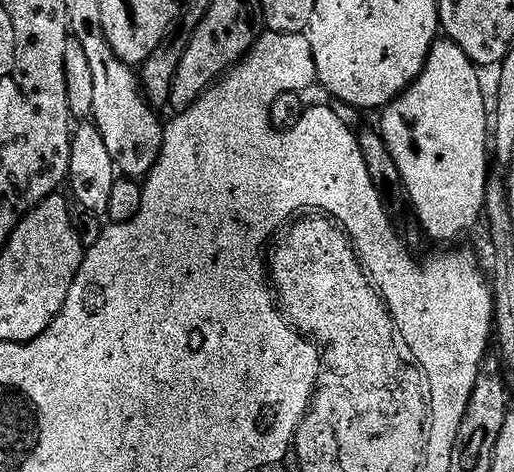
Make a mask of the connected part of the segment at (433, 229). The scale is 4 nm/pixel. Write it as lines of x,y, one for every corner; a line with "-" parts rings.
447,37
437,38
431,53
428,54
428,60
420,76
416,78
412,86
403,95
392,100
387,107
383,108
384,120
378,124
378,130
383,135
390,153
394,157
394,165
398,165
400,183
402,187
408,190
408,199
412,202
413,209
416,210
417,221
424,226
424,231
430,238
437,239
440,243
448,243
444,245
455,244
452,242
455,239
462,238
467,231
469,233
475,232
484,213
484,202
486,201
488,176
490,174
490,166
488,167
488,155
490,159
490,107
484,104
484,87
480,84
479,73
481,74
477,64
473,63
470,57
466,57
466,53
462,53
462,49
457,43
452,42

